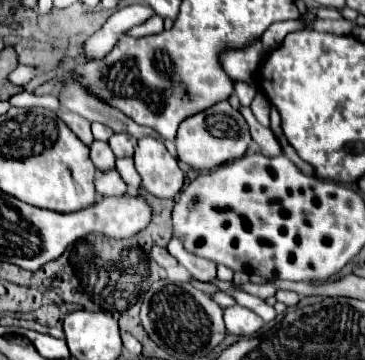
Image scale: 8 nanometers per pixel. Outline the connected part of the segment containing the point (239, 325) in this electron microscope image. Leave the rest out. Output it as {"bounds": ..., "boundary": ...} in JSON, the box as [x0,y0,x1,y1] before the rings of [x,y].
{"bounds":[223,305,263,337],"boundary":[[[241,305],[227,307],[223,319],[225,319],[227,333],[237,335],[237,337],[249,337],[255,331],[259,331],[263,325],[263,319],[257,313],[253,313],[247,307],[241,307]]]}

